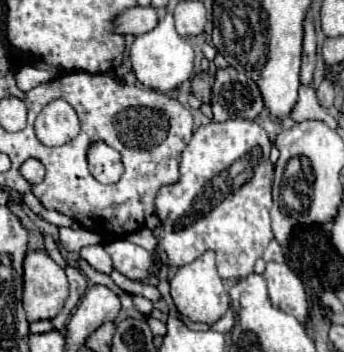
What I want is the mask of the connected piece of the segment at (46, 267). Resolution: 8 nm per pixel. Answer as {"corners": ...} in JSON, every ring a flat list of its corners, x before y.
{"corners":[[28,252,24,260,24,310,28,322,54,318,68,298,64,270,46,252]]}

